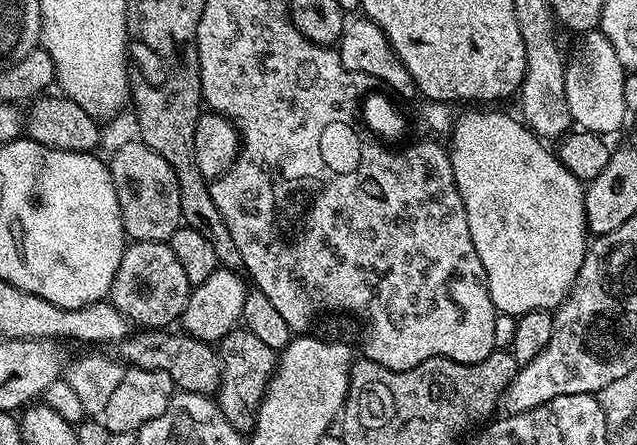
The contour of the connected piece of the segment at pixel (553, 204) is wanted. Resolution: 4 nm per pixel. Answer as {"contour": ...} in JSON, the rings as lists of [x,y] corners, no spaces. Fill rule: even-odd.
{"contour":[[[465,113],[456,118],[451,130],[453,145],[448,146],[451,167],[455,175],[455,183],[459,195],[463,199],[463,207],[467,211],[467,227],[471,227],[471,243],[475,243],[475,251],[479,251],[479,260],[487,271],[487,283],[491,291],[491,303],[498,313],[510,313],[518,318],[523,313],[540,309],[556,310],[568,297],[575,279],[579,275],[579,267],[583,267],[583,259],[587,248],[587,222],[585,219],[585,190],[583,182],[567,169],[558,154],[548,149],[546,142],[538,137],[524,120],[512,117],[509,113]]]}

